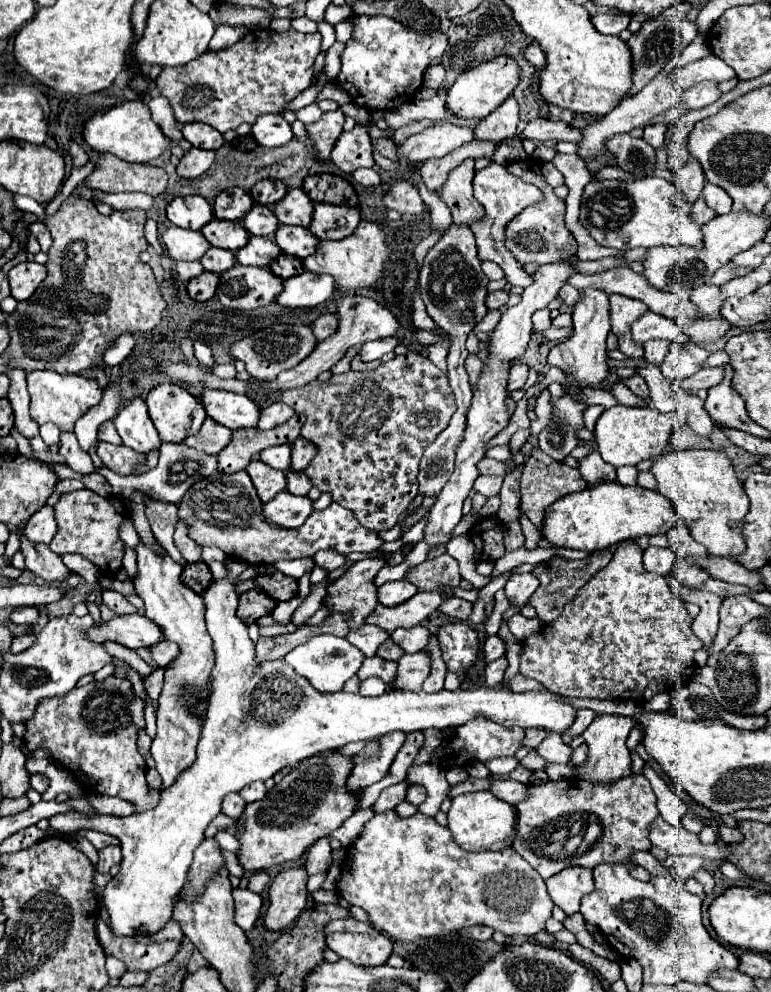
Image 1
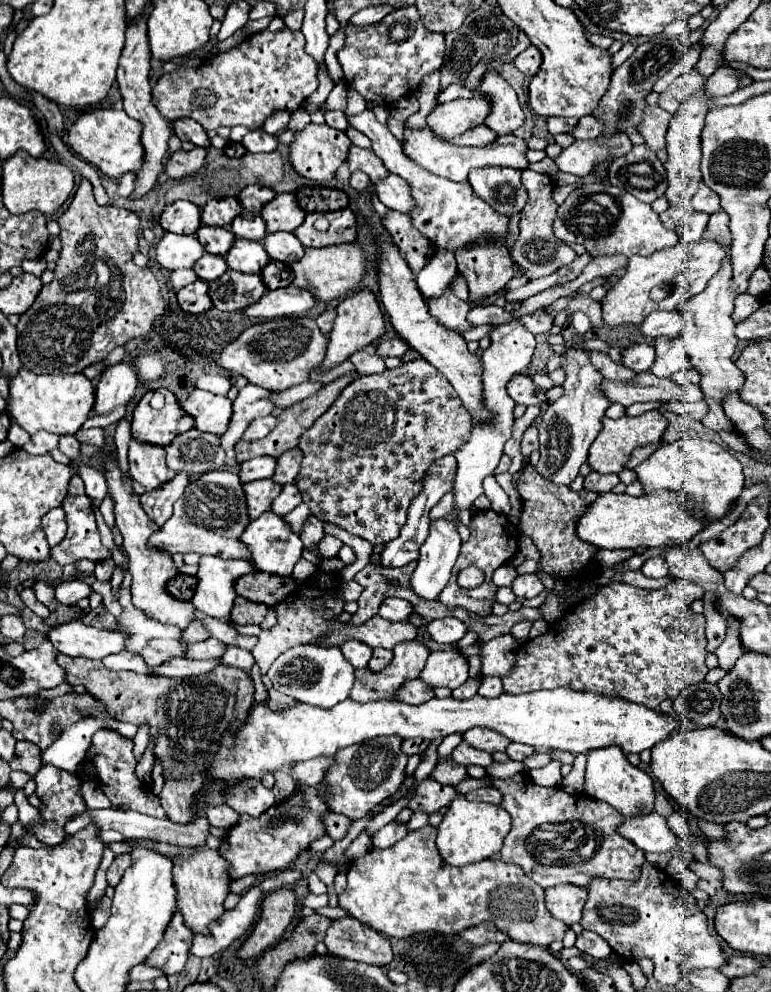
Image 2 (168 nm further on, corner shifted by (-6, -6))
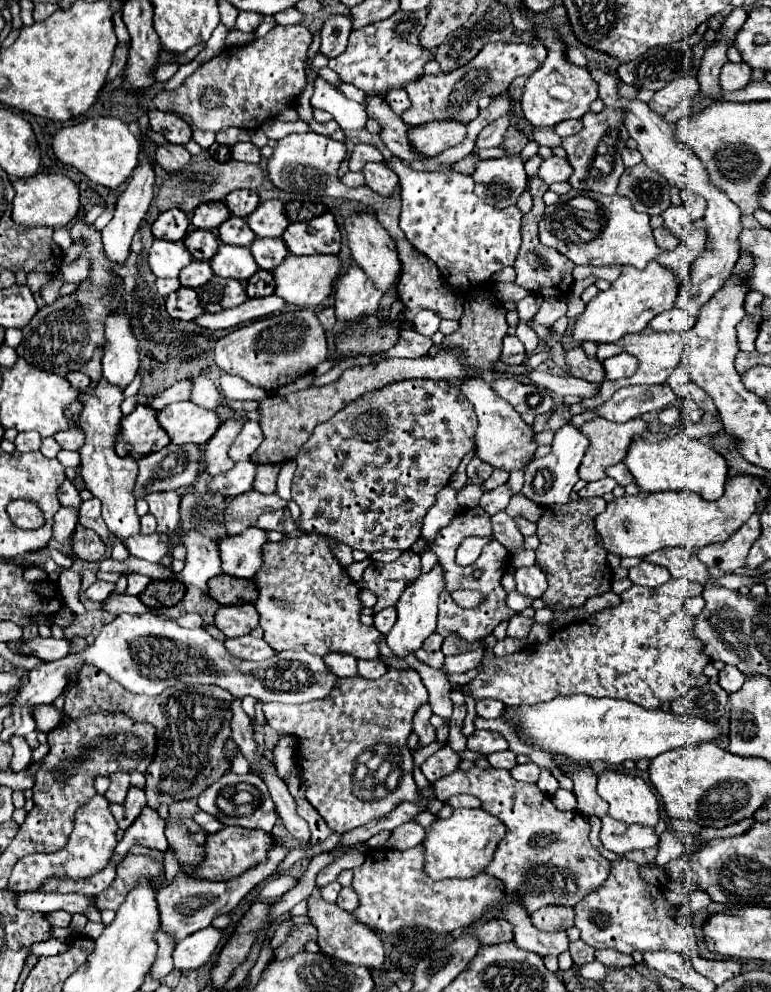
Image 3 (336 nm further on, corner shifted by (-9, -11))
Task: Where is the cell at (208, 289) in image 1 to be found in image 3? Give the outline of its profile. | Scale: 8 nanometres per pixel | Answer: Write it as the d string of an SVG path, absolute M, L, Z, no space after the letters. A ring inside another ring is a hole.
M181 287L179 291L171 293L167 297L165 307L173 319L183 319L183 321L193 321L205 313L195 289L189 289L189 287Z

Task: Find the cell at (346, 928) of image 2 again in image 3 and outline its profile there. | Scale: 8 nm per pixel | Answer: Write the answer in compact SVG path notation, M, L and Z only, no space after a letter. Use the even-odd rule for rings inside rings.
M309 899L309 915L315 923L315 927L319 929L319 947L323 953L337 957L345 963L351 965L363 965L369 969L377 969L385 963L385 949L381 939L377 937L377 933L373 929L369 929L367 925L359 923L351 913L339 909L333 903L327 903L323 899Z

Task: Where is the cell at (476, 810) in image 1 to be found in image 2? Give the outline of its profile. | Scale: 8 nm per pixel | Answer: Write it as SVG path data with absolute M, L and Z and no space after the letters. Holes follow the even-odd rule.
M456 796L438 826L436 848L440 852L440 858L450 866L466 866L486 858L496 858L510 830L510 824L512 818L502 806L468 802L464 796Z

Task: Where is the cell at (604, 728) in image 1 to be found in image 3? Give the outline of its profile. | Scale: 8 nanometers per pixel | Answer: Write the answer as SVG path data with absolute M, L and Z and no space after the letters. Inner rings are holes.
M613 769L597 773L597 793L609 803L609 815L623 823L643 823L655 827L659 821L659 803L651 787L633 775Z

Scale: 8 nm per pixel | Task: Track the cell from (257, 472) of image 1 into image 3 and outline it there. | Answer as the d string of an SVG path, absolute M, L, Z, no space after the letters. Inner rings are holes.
M247 491L243 495L237 495L231 499L227 511L225 511L225 527L229 535L241 533L247 527L255 525L257 517L271 509L283 509L287 507L287 501L281 499L277 493L263 495L259 491Z

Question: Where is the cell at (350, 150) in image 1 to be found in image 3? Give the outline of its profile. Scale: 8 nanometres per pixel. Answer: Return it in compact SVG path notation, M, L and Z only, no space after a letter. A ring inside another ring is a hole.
M361 143L355 147L355 151L349 157L349 169L351 171L363 171L365 163L369 163L369 161L383 161L383 155L373 145Z

